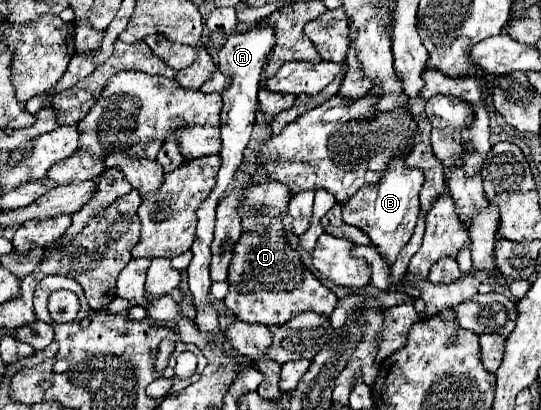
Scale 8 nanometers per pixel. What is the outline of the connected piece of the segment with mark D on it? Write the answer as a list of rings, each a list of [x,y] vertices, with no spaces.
[[[279,217],[271,219],[267,231],[243,231],[233,249],[229,265],[229,293],[225,297],[227,309],[247,323],[279,325],[287,323],[301,311],[315,311],[331,315],[337,295],[325,287],[301,261],[301,255],[287,247],[285,229]]]

